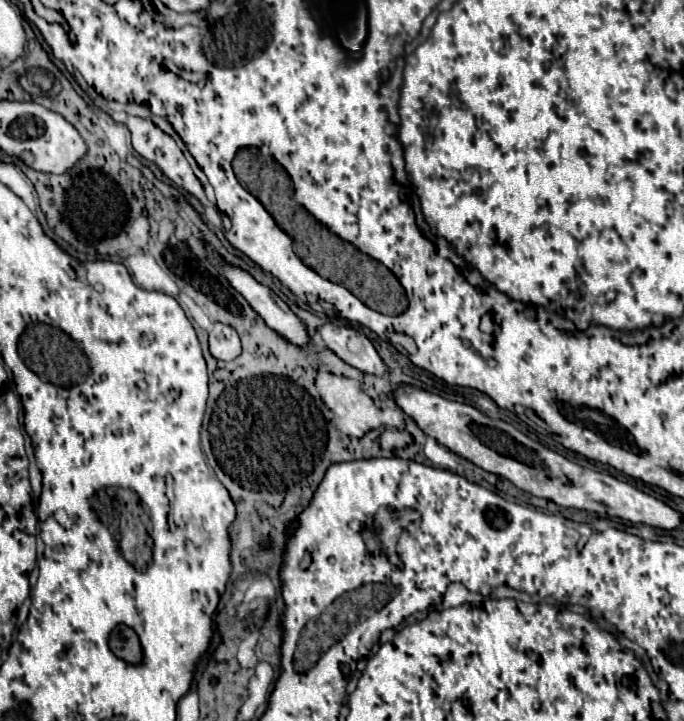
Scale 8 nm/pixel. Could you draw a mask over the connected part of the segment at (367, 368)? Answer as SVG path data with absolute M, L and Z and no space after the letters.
M324 323L316 331L320 333L320 339L324 341L324 345L332 349L348 365L372 375L388 373L386 363L376 353L376 349L372 347L372 343L366 339L364 333L346 325L338 327L332 323Z

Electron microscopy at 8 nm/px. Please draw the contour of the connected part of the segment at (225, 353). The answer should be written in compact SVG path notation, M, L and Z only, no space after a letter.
M214 323L212 331L210 331L210 353L216 359L230 361L230 359L238 357L240 351L242 351L242 347L240 347L238 333L224 323Z

